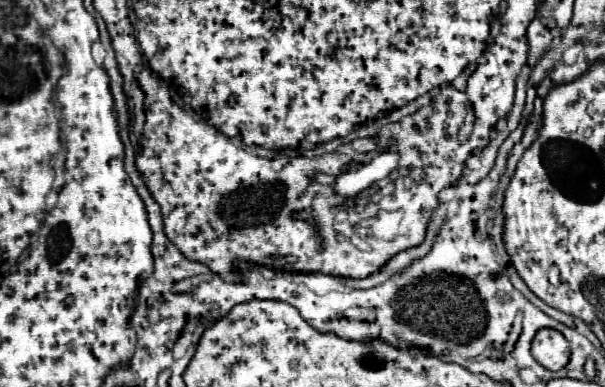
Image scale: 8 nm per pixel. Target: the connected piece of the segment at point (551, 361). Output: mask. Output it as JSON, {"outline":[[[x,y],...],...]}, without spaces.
{"outline":[[[542,328],[532,340],[532,356],[548,370],[560,370],[570,360],[568,340],[552,328]]]}

